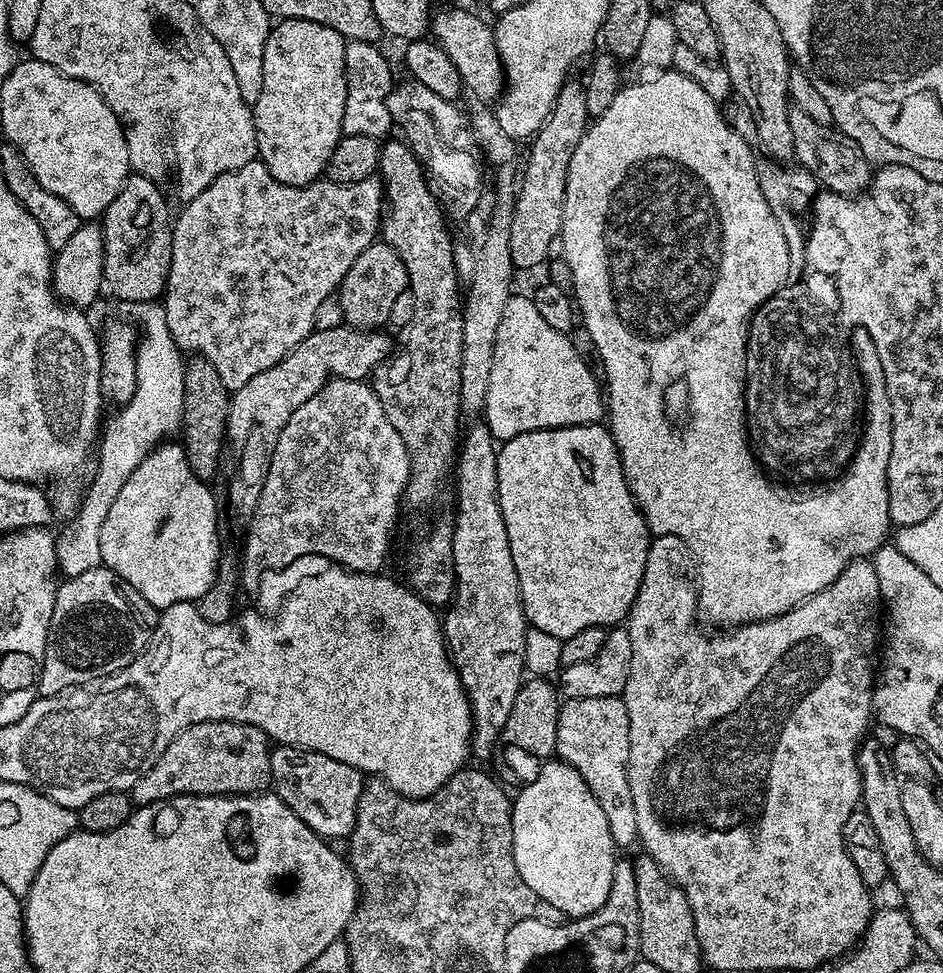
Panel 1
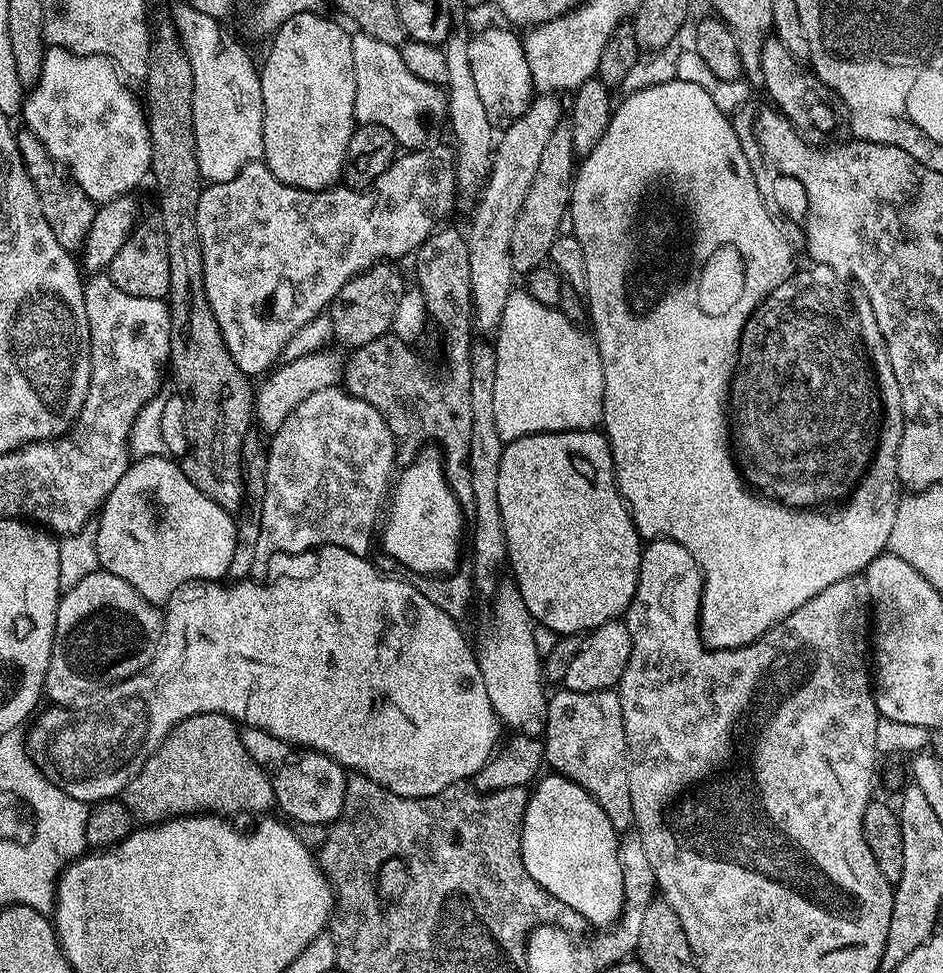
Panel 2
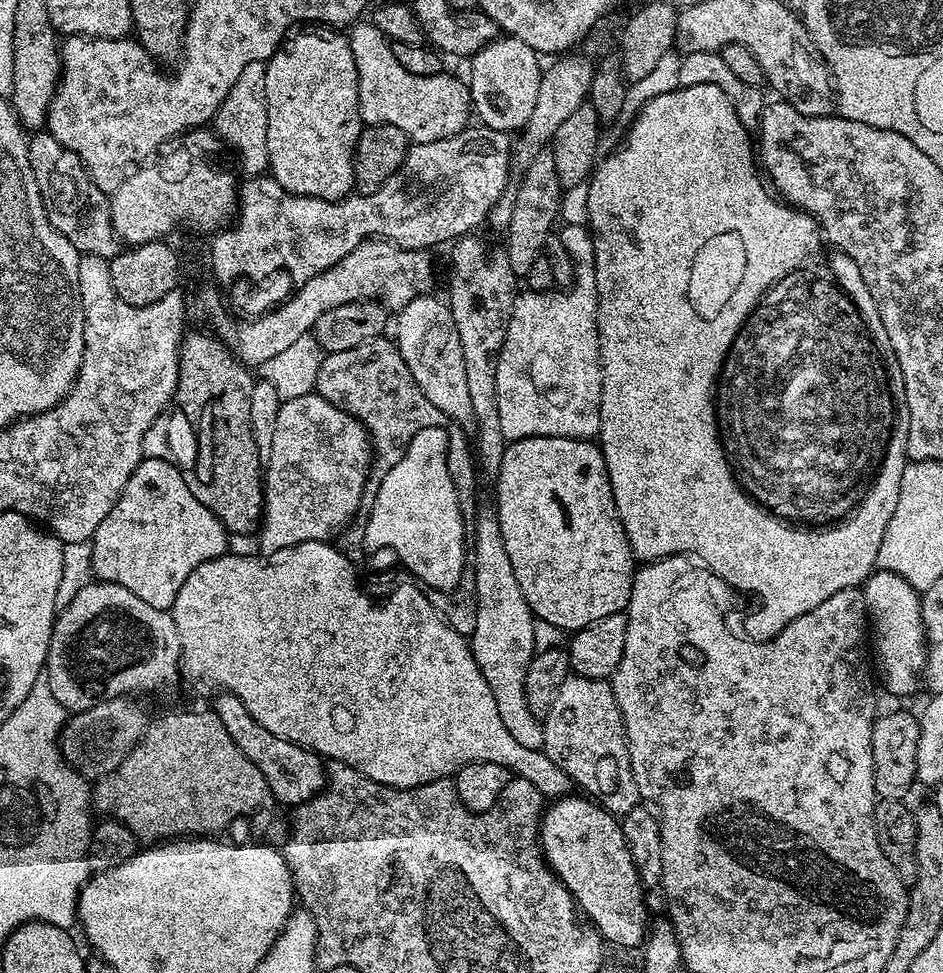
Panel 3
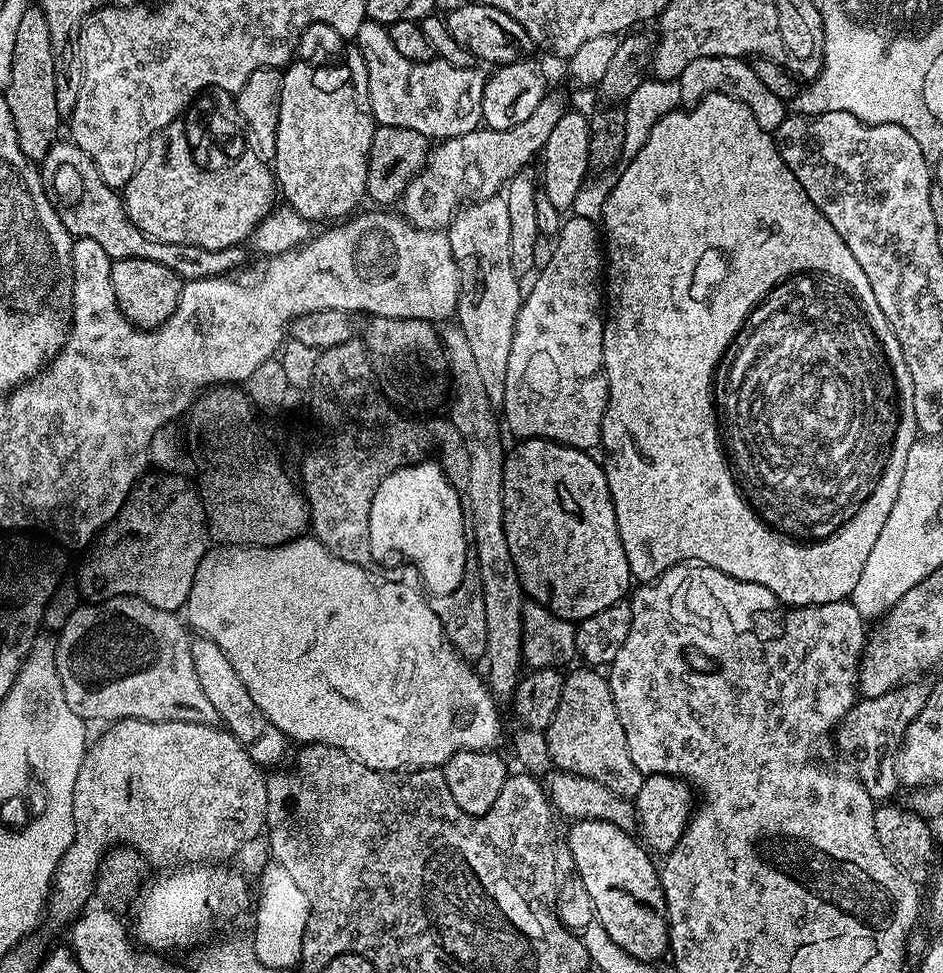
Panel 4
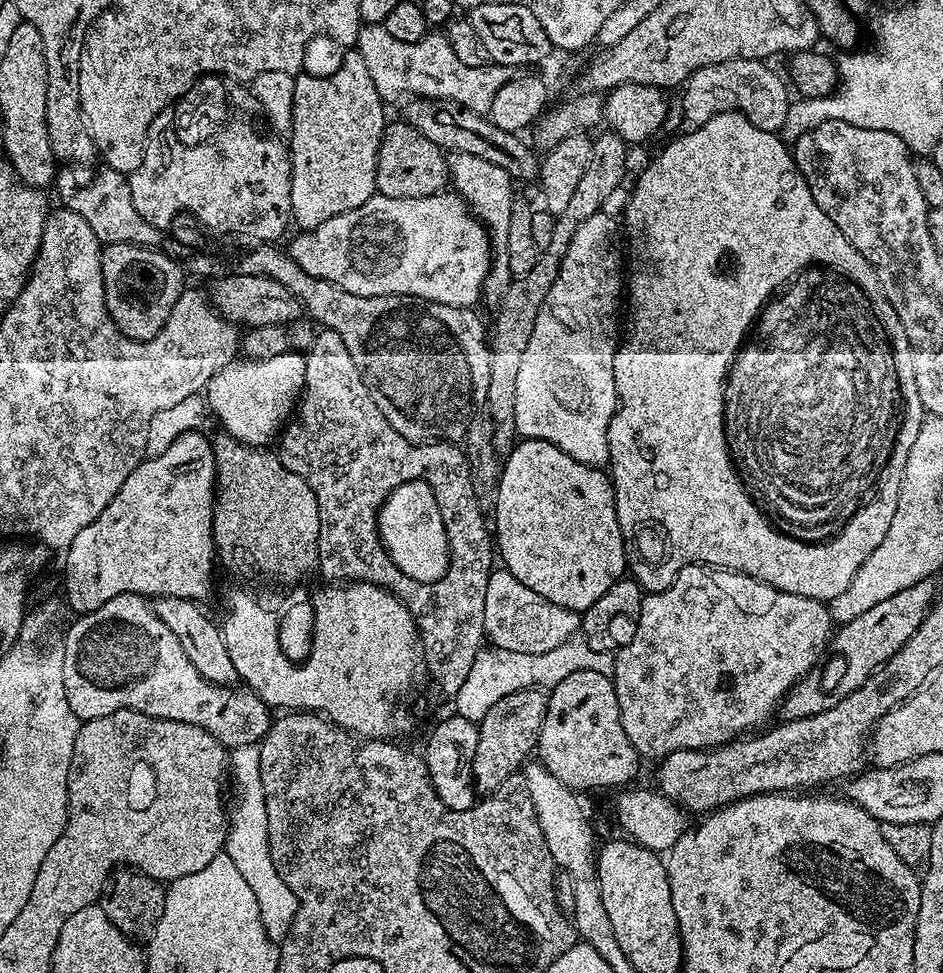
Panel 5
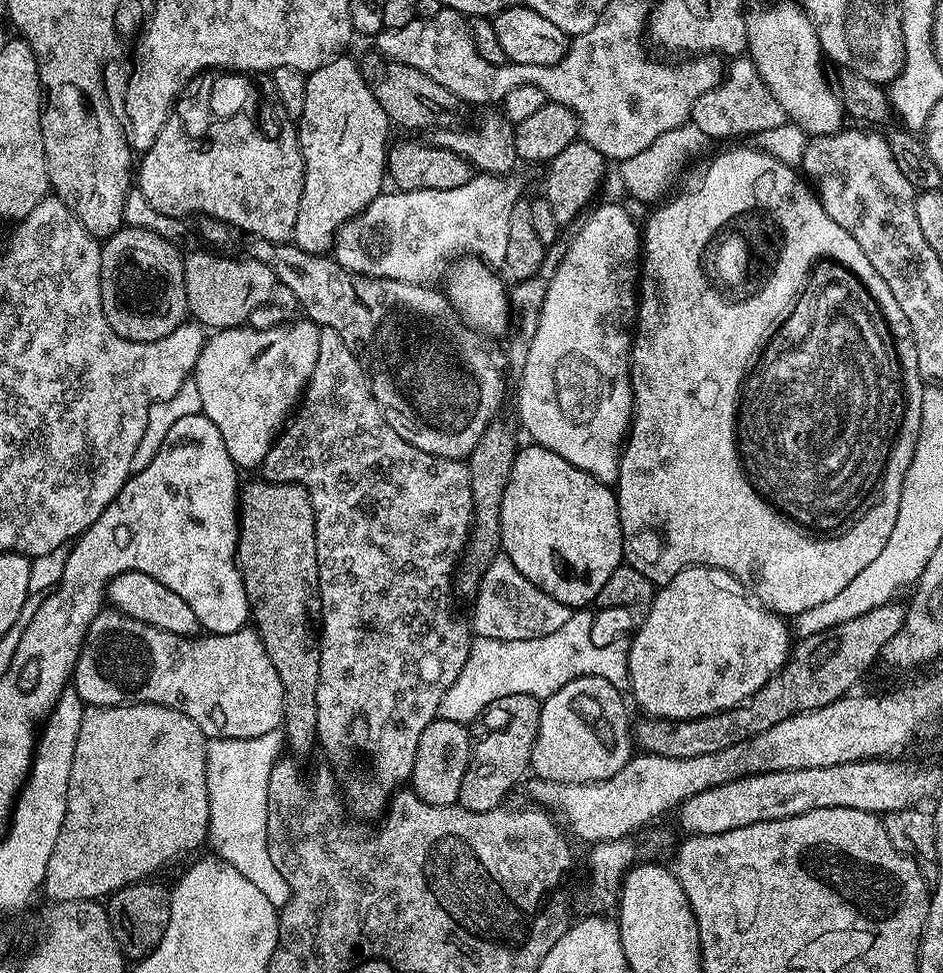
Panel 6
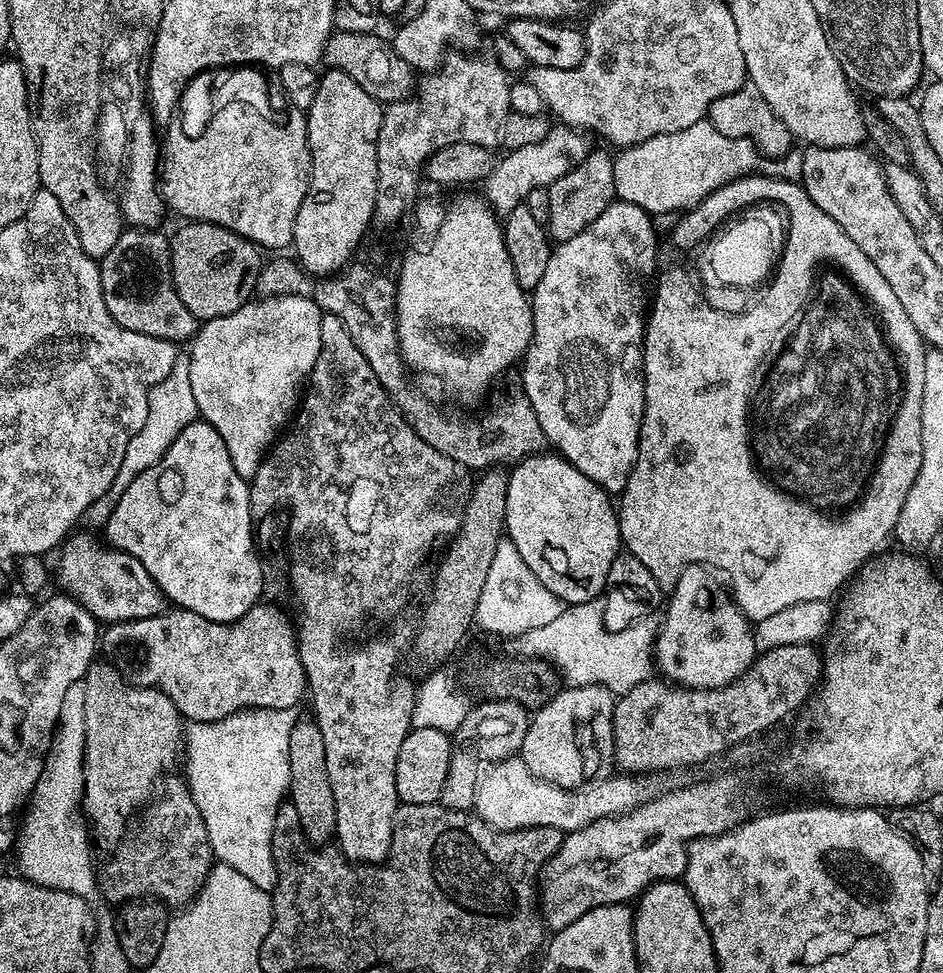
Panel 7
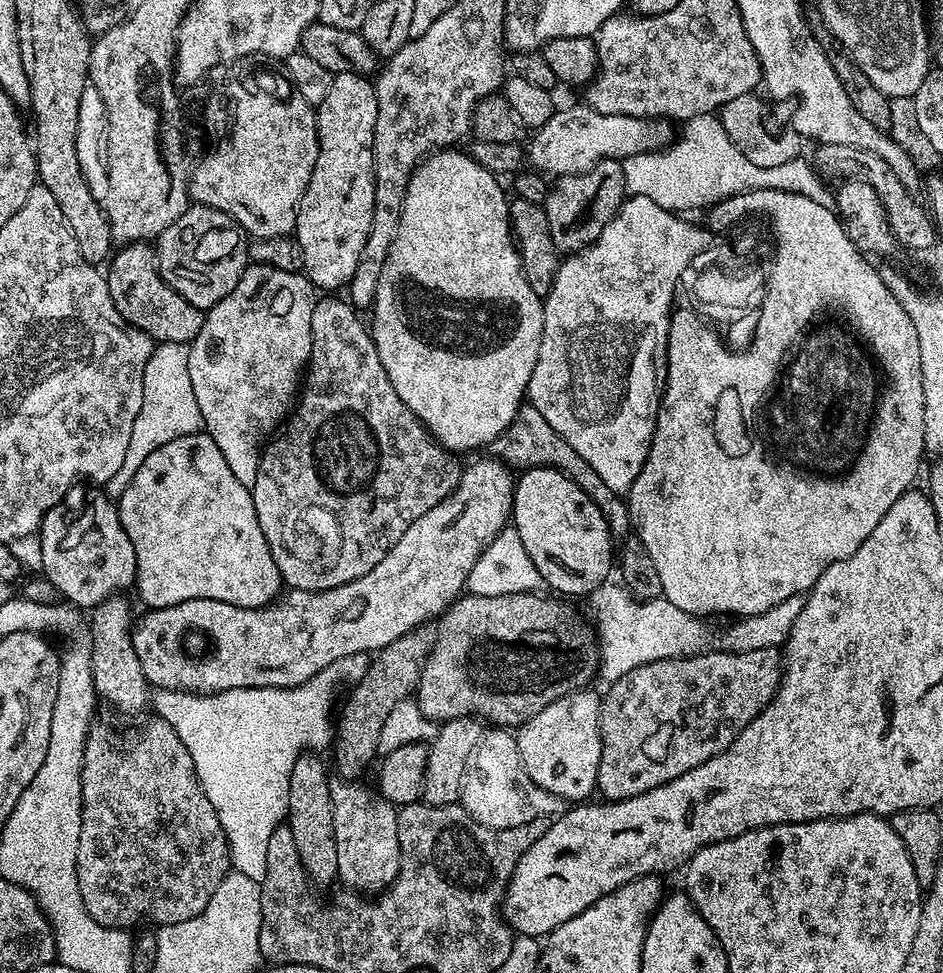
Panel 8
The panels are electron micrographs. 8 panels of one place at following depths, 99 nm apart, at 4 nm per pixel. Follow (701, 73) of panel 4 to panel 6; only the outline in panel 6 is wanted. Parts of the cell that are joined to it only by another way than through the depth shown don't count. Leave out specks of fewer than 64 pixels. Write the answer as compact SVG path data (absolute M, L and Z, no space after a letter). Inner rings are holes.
M736 58L727 65L724 78L714 90L706 90L702 98L698 98L692 107L690 122L702 130L709 141L722 140L726 136L755 137L762 130L774 130L786 122L782 106L778 106L778 98L770 94L766 82L758 74L758 70L747 58Z

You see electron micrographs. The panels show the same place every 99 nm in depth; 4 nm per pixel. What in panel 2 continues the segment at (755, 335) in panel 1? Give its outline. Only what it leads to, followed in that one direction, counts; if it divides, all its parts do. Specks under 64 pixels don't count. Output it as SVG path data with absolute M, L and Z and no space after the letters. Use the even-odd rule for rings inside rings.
M813 263L811 267L805 272L793 271L792 275L782 282L782 286L773 290L753 310L752 317L744 324L740 335L740 354L736 357L736 371L732 374L730 389L730 436L734 441L734 459L743 479L757 493L763 494L769 500L786 504L789 508L807 508L809 510L815 509L817 506L832 506L835 505L832 504L835 500L843 501L845 498L851 497L852 491L855 490L861 478L868 473L868 468L872 465L872 456L876 452L882 423L880 392L876 388L876 377L862 347L861 337L854 327L854 312L852 316L852 304L848 301L847 290L844 289L843 282L845 283L845 281L842 279L841 273L830 266Z

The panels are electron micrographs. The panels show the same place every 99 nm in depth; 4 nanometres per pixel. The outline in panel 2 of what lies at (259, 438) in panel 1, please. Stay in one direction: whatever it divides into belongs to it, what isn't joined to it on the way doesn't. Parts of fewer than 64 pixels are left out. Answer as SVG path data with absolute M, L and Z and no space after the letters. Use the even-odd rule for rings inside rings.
M327 346L318 352L308 353L304 357L285 359L279 366L273 367L259 381L254 392L254 420L261 424L268 434L277 432L286 422L286 418L310 394L323 388L335 388L341 383L346 363L345 353L335 352L332 346ZM280 367L281 368L278 368ZM265 379L265 380L264 380ZM264 380L264 381L263 381Z

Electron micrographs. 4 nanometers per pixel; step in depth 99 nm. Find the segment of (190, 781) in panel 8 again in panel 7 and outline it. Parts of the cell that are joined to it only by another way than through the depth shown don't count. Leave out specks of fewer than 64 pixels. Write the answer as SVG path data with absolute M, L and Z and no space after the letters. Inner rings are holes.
M183 779L170 781L168 797L165 800L153 799L144 814L145 816L140 820L140 829L133 836L131 833L113 851L117 852L105 862L104 869L102 867L99 869L99 891L102 896L104 892L105 898L113 906L126 904L130 900L151 898L162 901L169 909L179 909L181 906L188 905L200 893L214 863L210 838L206 834L206 822Z

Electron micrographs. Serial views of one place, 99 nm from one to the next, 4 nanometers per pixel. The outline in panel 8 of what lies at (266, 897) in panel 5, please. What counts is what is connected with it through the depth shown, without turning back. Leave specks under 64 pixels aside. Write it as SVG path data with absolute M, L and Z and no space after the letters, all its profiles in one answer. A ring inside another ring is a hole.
M354 654L338 658L326 666L317 676L293 688L235 688L225 692L179 692L173 688L158 688L154 692L155 715L170 722L170 726L182 738L182 746L190 750L194 770L200 779L210 806L222 822L222 830L228 839L228 859L235 871L246 874L246 878L262 881L266 878L266 845L270 834L279 824L285 823L288 814L288 787L290 770L294 762L309 750L324 750L334 740L334 712L332 695L339 684L355 685L363 678L370 663L365 654Z

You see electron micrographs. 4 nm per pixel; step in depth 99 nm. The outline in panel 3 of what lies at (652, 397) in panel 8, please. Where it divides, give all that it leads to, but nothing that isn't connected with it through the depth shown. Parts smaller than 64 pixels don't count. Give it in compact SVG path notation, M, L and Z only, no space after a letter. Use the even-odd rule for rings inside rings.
M568 224L559 229L560 244L576 263L576 281L572 289L569 292L524 290L517 295L512 307L506 342L498 358L498 418L505 441L531 436L592 440L600 435L600 395L604 374L600 367L600 335L596 325L596 263L592 233L580 224Z

